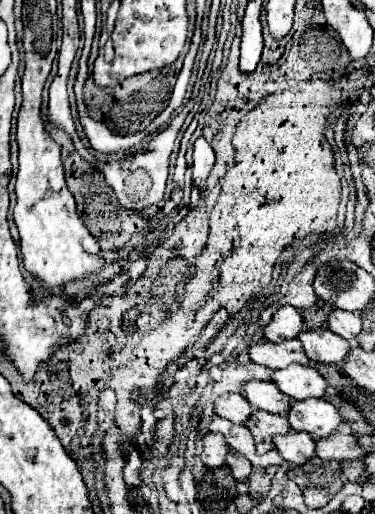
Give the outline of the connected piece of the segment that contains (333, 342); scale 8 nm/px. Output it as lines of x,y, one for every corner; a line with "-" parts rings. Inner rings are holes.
326,328
304,330
298,340
304,344
308,358
314,362
330,362
342,366
350,352
350,344

